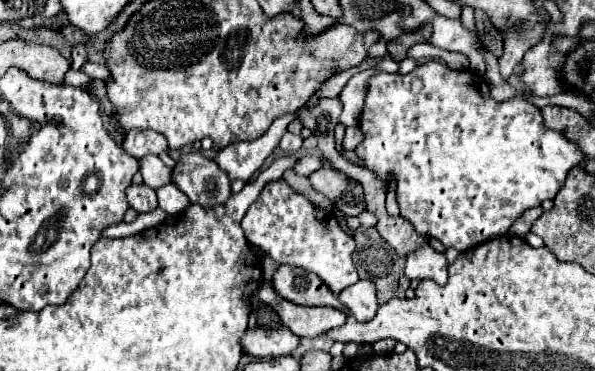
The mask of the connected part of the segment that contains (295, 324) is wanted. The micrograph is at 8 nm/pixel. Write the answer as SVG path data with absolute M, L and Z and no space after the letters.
M262 280L254 298L272 306L278 312L282 324L300 338L302 336L320 336L336 326L342 326L348 318L342 310L336 310L336 308L326 308L326 306L320 306L320 308L306 306L304 308L304 306L296 306L288 300L280 300L274 294L272 284L268 280Z

